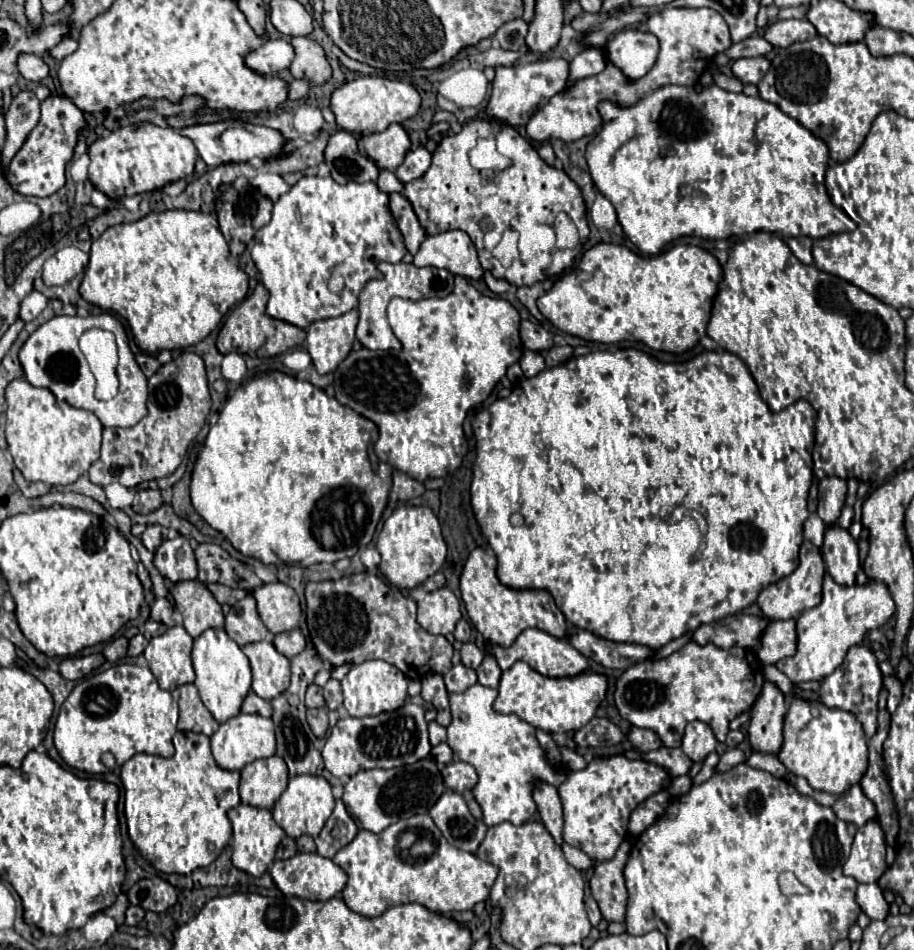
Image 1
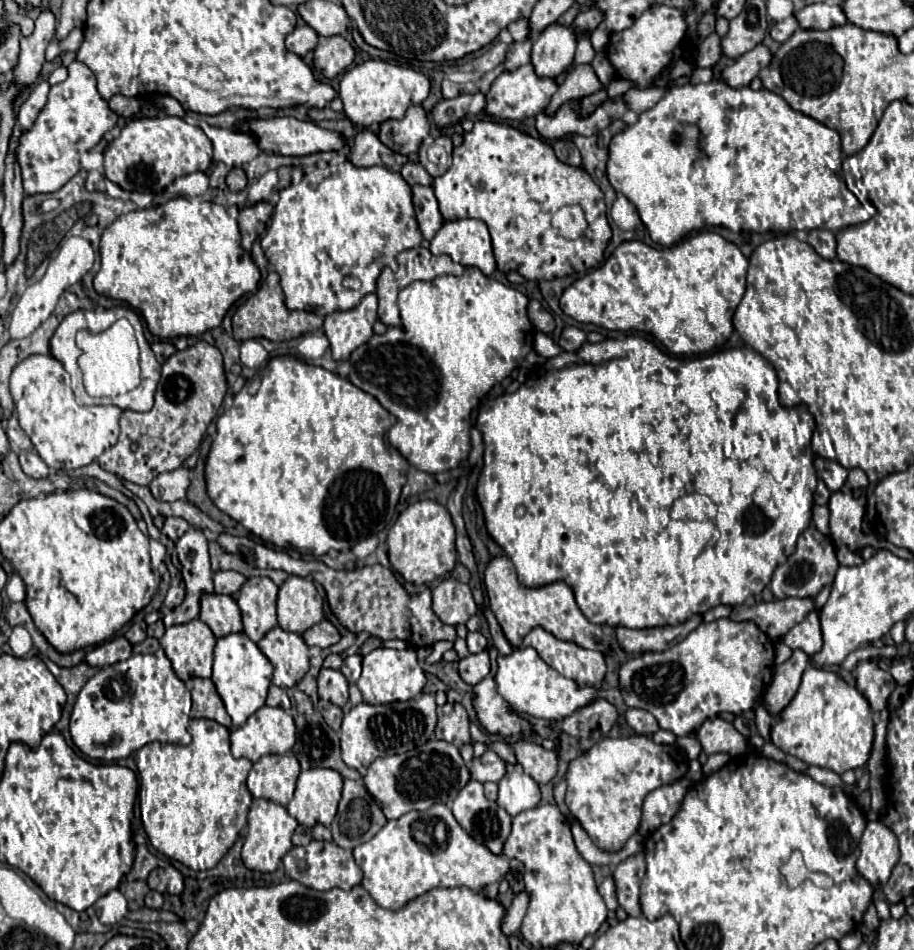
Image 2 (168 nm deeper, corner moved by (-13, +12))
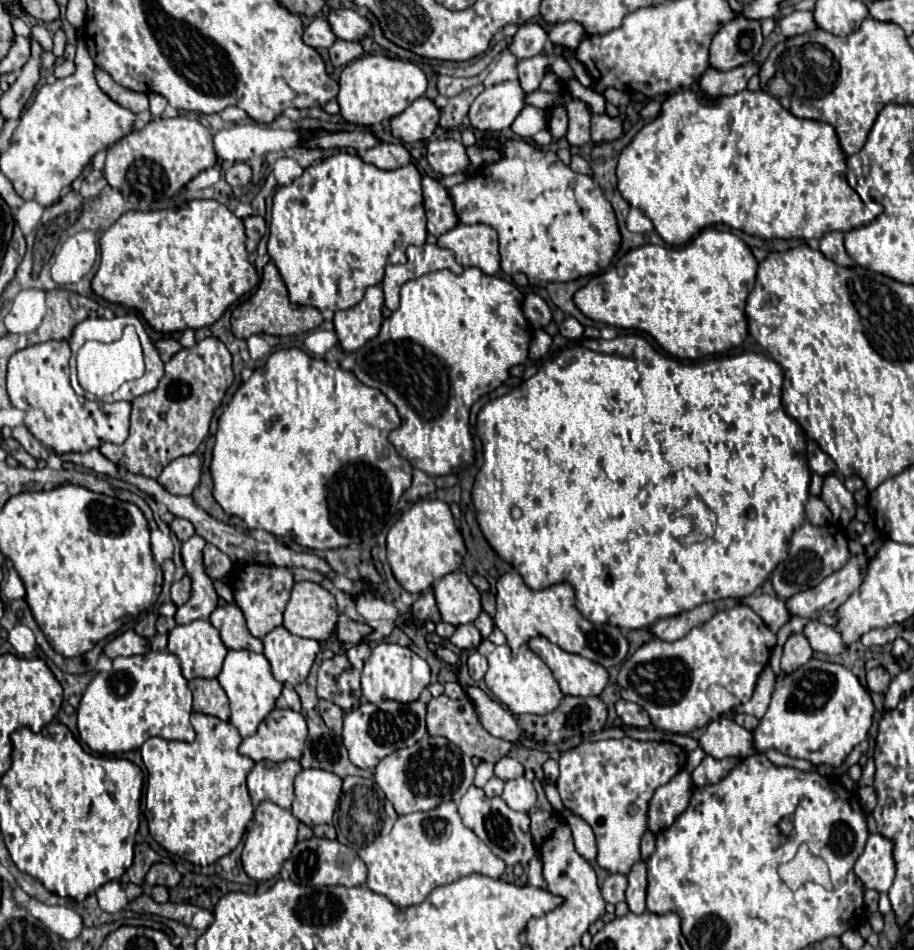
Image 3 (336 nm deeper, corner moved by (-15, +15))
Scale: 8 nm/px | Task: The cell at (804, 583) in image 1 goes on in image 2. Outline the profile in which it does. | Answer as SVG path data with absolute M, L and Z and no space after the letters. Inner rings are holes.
M810 525L798 537L796 549L788 557L788 561L776 567L776 571L772 575L772 581L770 581L770 589L772 589L772 593L774 593L776 599L814 597L814 595L818 595L818 591L824 585L828 585L830 581L834 581L836 569L838 569L838 559L836 559L836 553L834 553L830 537L822 535L814 525Z

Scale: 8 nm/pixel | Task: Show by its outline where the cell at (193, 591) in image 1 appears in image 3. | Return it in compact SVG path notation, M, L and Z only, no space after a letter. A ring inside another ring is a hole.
M236 604L218 606L210 614L210 622L220 632L220 638L228 648L234 648L234 650L246 648L252 652L262 652L262 642L248 632L244 614Z

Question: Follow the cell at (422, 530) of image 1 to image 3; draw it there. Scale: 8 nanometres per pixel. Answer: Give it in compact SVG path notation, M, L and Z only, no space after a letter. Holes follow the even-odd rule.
M418 500L412 504L412 508L390 528L386 536L386 550L394 578L408 592L428 590L438 578L458 570L466 554L464 540L454 524L450 508L442 500Z

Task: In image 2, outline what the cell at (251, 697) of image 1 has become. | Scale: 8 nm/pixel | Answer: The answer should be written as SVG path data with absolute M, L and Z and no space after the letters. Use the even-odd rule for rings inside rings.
M276 685L270 687L266 705L270 705L270 707L282 707L284 711L290 711L290 707L292 707L292 705L290 705L290 699L288 699L288 695L286 695L286 691L280 689L280 687L276 687Z

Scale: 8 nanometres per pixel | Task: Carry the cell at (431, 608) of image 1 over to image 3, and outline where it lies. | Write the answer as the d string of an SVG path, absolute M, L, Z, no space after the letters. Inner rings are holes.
M460 570L440 578L432 586L432 590L436 596L438 610L442 614L442 622L450 622L454 626L470 624L482 612L480 592Z

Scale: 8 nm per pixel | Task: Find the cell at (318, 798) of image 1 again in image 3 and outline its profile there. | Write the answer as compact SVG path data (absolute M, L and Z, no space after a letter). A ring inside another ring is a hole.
M302 770L296 780L294 780L294 802L292 802L292 814L304 822L306 826L318 826L318 824L328 824L334 818L336 806L338 806L338 798L340 798L340 790L342 790L342 778L332 774L332 772L324 772L324 770Z

